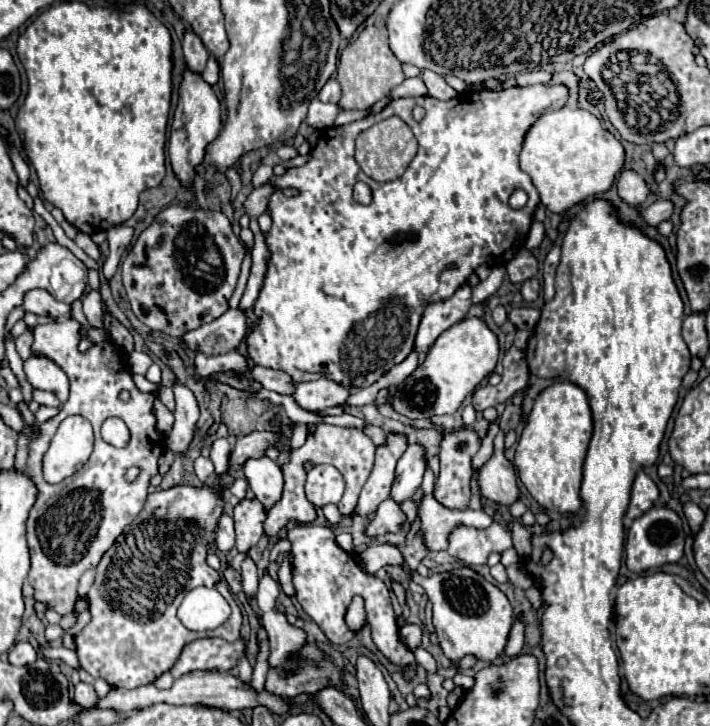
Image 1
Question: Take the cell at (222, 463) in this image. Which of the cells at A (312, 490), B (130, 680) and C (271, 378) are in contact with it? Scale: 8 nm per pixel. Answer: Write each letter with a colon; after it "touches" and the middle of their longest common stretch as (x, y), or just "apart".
A: apart
B: touches (223, 473)
C: apart

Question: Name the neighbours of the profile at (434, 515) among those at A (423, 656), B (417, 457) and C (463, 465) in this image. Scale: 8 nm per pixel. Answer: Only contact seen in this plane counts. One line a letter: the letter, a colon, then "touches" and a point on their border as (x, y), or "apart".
A: apart
B: touches (422, 476)
C: touches (440, 502)

